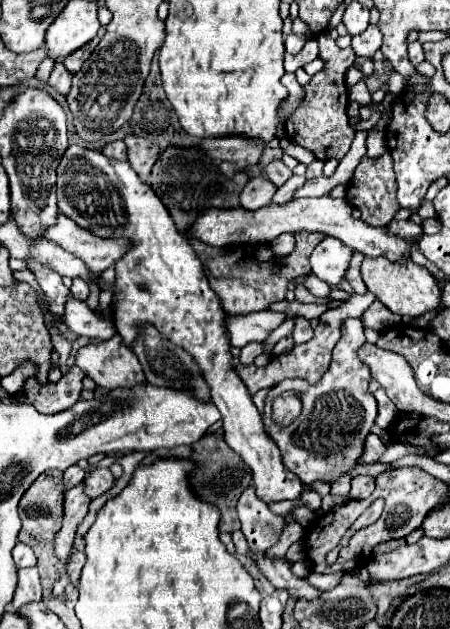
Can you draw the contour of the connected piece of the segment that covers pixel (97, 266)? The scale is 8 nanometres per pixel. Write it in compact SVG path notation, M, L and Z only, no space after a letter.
M63 214L57 216L57 222L53 226L45 228L45 238L59 244L73 256L81 258L93 278L97 278L97 274L101 274L103 270L111 268L113 262L121 258L121 254L125 254L127 250L125 242L97 238L95 234L89 234L89 230L81 230L73 220L65 218Z

